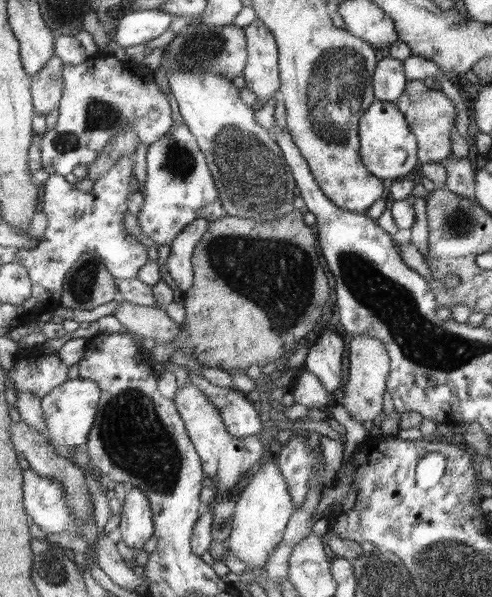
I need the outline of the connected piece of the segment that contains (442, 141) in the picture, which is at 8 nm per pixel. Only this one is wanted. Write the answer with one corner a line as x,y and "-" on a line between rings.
409,80
405,94
397,101
397,106
405,114
406,122
420,144
419,162
441,163
449,159
451,156
449,132
455,124
453,102
442,91
427,88
424,80

